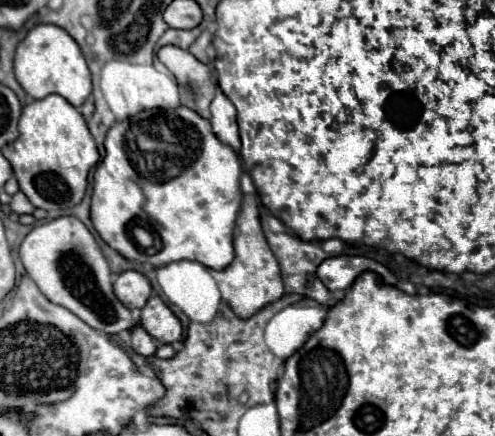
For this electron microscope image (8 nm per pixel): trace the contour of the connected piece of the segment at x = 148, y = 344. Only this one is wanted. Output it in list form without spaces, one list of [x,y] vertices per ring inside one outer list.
[[[135,327],[131,331],[131,347],[135,353],[139,353],[143,357],[151,357],[157,349],[157,343],[147,335],[147,331],[143,327]]]

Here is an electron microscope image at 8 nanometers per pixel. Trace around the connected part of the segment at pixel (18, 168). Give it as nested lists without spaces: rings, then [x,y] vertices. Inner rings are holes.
[[[47,95],[45,99],[25,105],[19,119],[19,137],[7,143],[1,153],[11,163],[19,189],[33,207],[45,211],[79,205],[87,189],[89,169],[99,161],[97,145],[83,115],[61,95]]]

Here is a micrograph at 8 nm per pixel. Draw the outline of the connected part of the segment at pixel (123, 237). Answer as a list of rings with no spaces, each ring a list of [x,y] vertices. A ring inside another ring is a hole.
[[[187,107],[155,111],[153,125],[143,125],[143,129],[149,129],[153,133],[131,133],[131,121],[119,121],[109,129],[105,137],[105,159],[99,163],[93,175],[95,183],[91,197],[91,223],[95,231],[111,249],[131,261],[163,267],[185,259],[197,261],[215,271],[223,271],[233,261],[233,227],[243,199],[243,193],[239,189],[243,169],[237,153],[213,135],[211,123],[207,119],[199,117]],[[131,219],[143,219],[151,225],[151,229],[161,239],[161,251],[149,257],[139,247],[135,247],[127,233],[127,223]]]

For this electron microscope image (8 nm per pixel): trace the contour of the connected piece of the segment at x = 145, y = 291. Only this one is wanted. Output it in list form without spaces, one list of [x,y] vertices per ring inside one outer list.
[[[125,271],[117,277],[115,285],[115,295],[117,299],[129,307],[131,311],[135,309],[143,309],[147,299],[151,297],[151,283],[147,281],[145,275],[137,273],[137,271]]]

